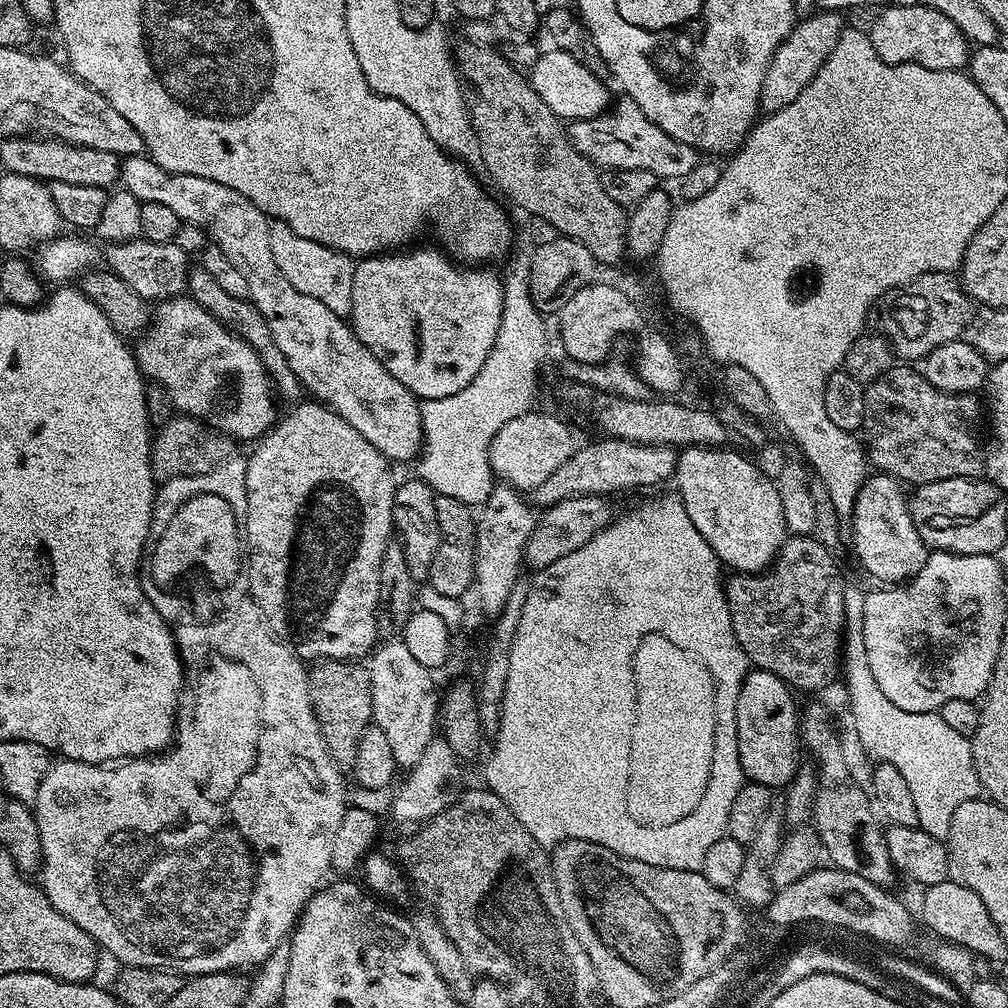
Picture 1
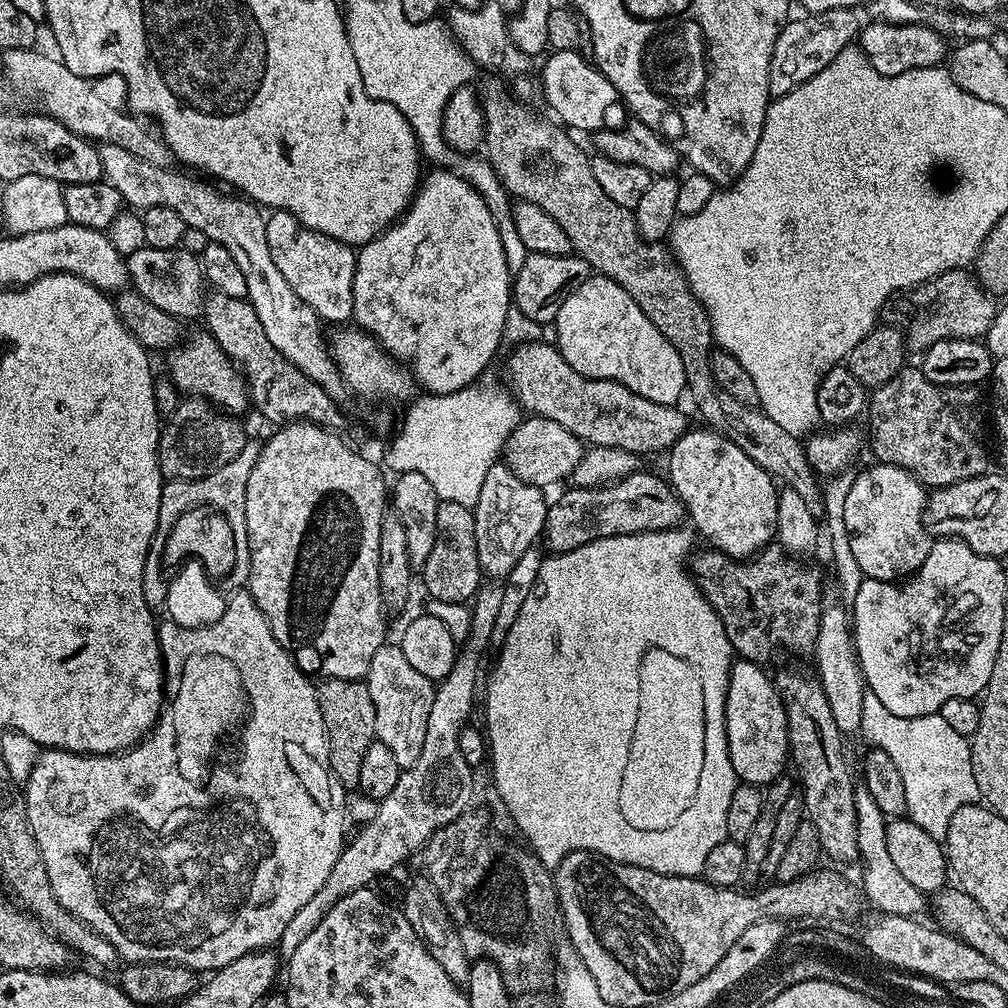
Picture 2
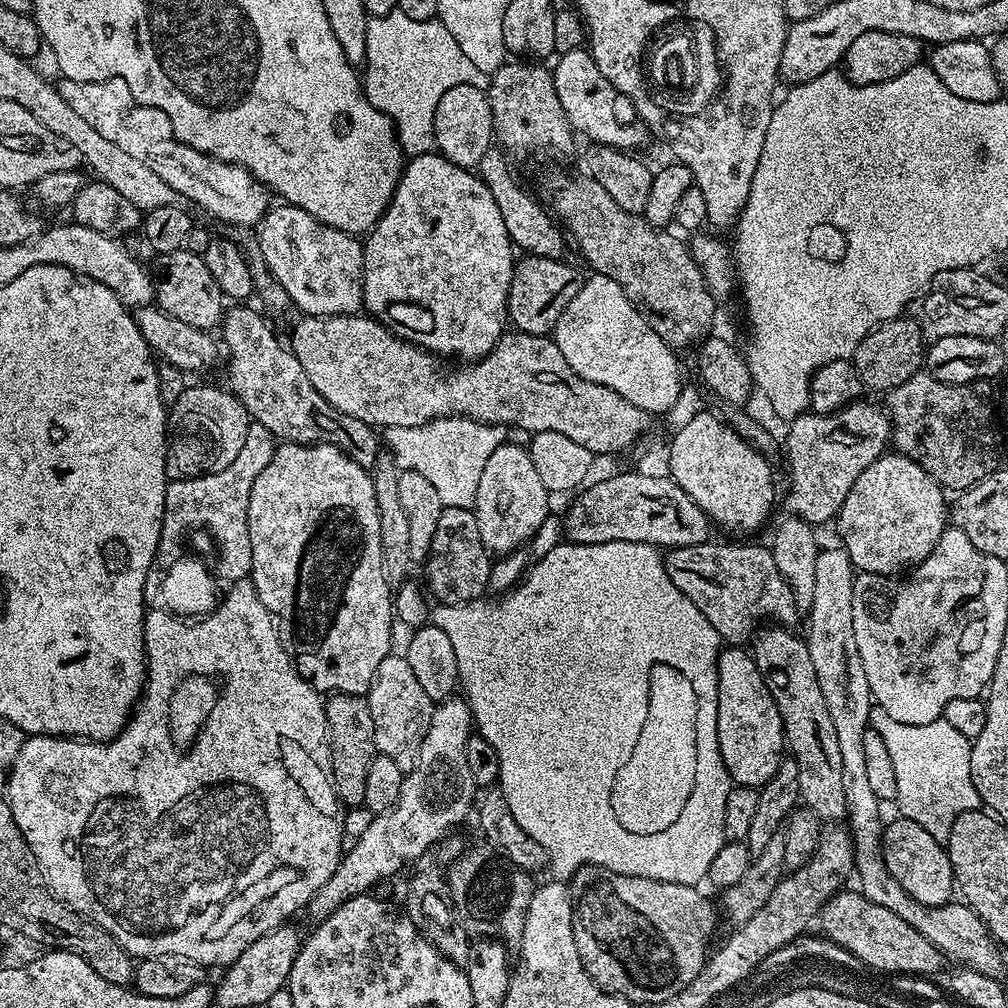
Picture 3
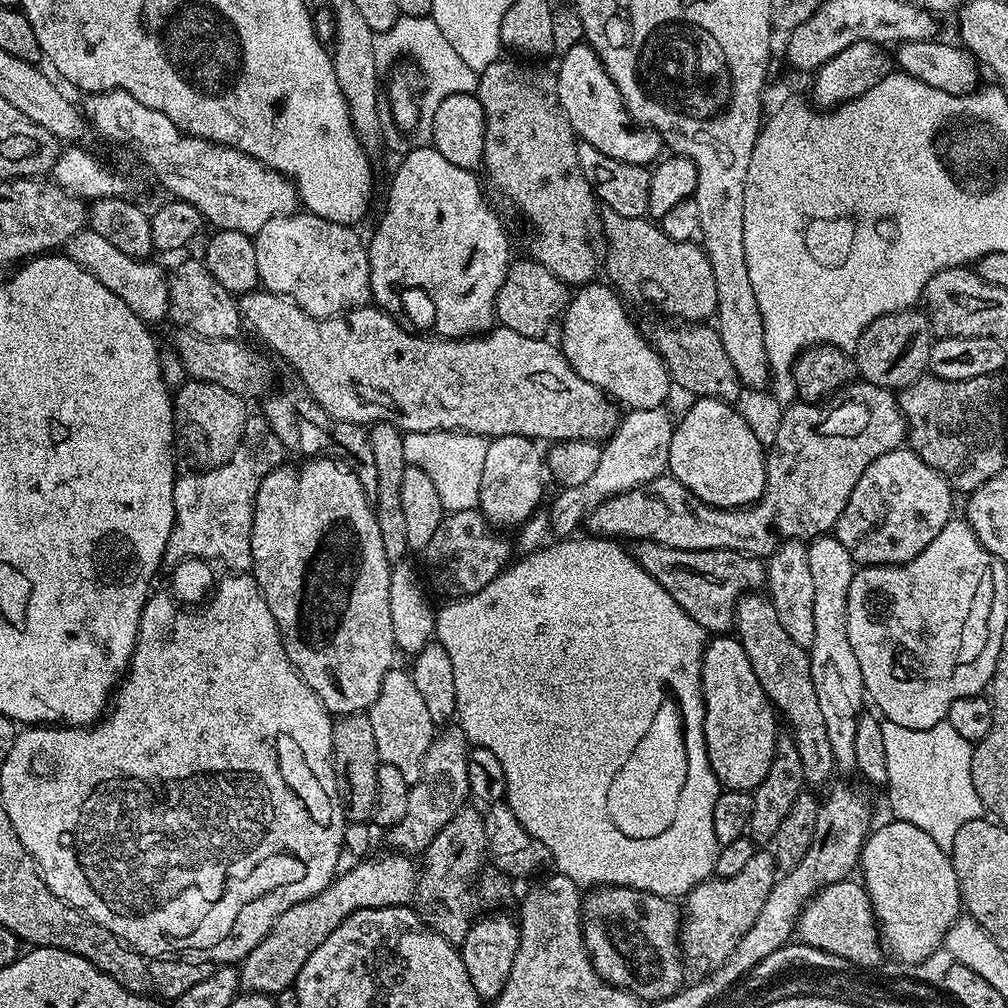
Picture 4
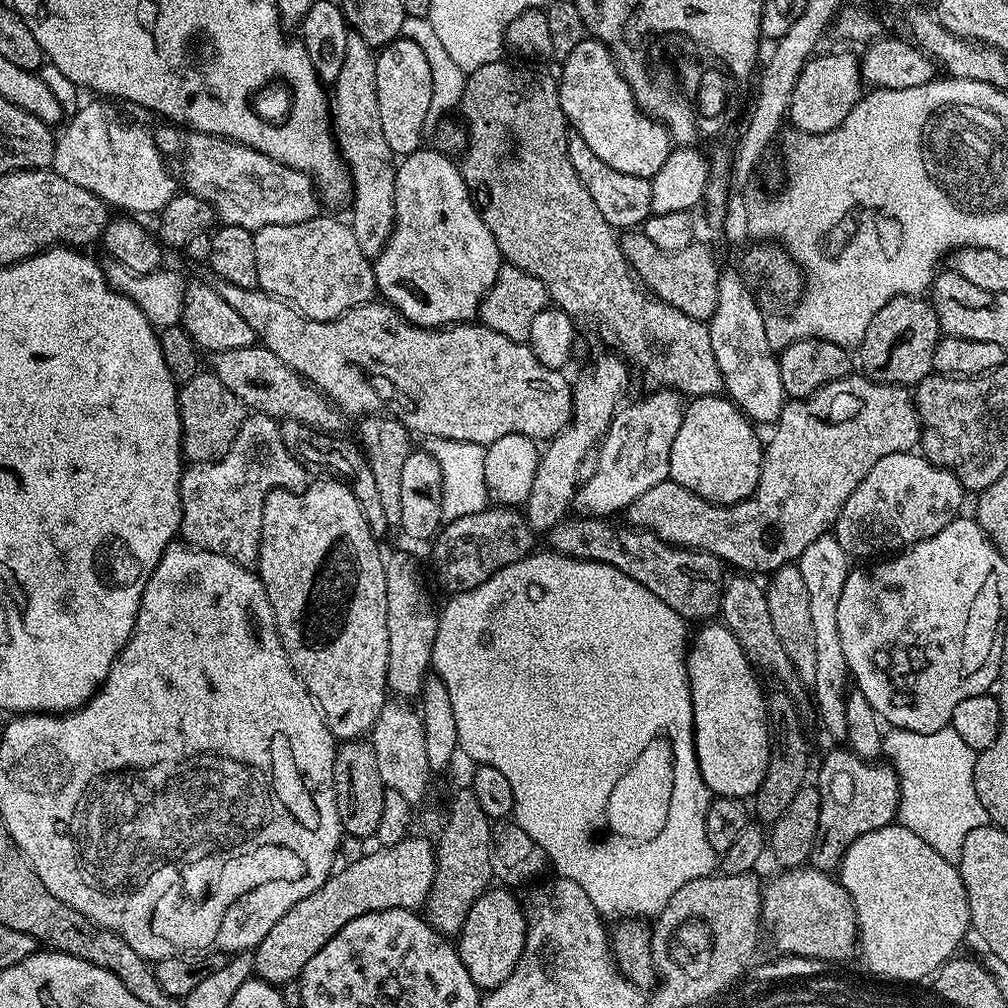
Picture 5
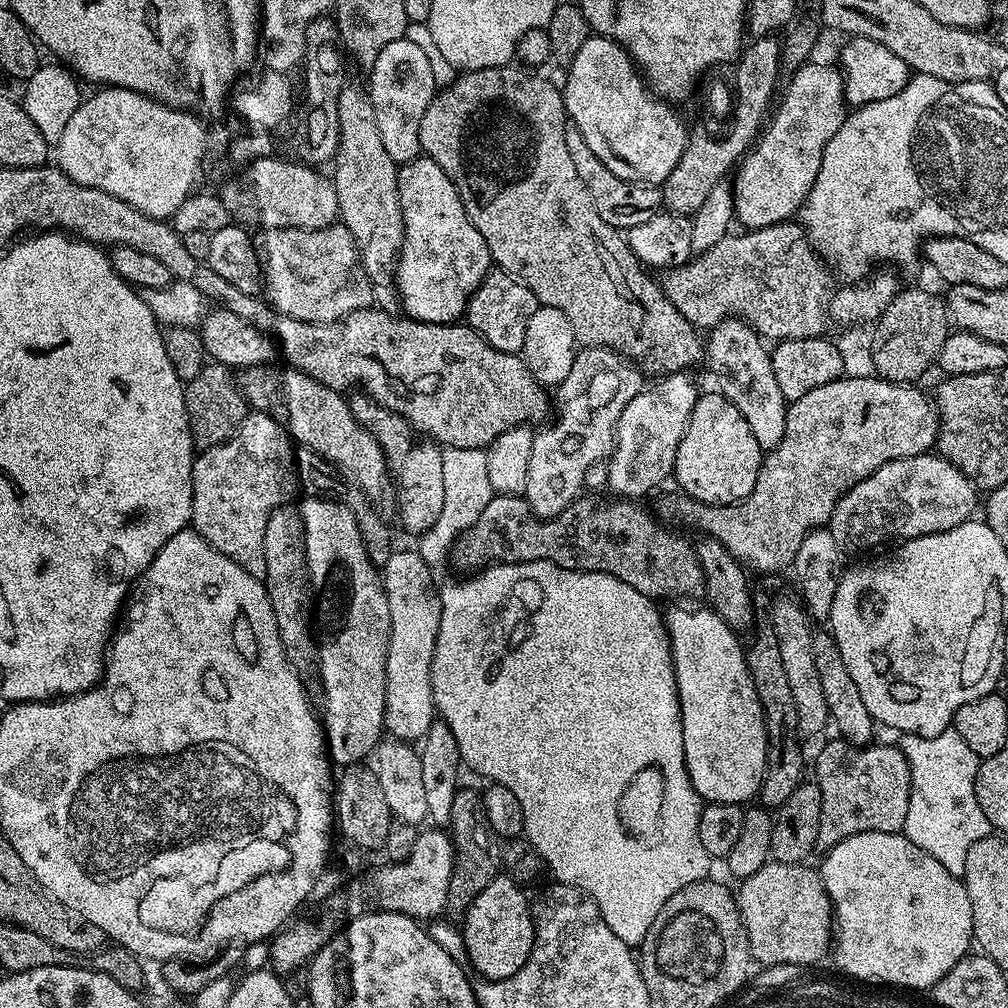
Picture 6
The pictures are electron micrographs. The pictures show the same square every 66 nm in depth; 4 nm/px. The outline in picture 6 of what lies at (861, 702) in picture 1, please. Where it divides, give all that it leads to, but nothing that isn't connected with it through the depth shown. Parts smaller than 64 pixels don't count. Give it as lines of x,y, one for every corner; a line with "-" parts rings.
955,730
943,732
934,738
901,735
898,747
910,766
910,810
906,810
903,835
908,836
914,846
922,846
930,858
938,858
938,862
942,862
950,874
963,877
970,848
980,839
986,839
993,831
992,823
986,814
982,814
982,806
978,806
976,797
976,772
980,769
981,757
976,756
970,746
966,746
962,734

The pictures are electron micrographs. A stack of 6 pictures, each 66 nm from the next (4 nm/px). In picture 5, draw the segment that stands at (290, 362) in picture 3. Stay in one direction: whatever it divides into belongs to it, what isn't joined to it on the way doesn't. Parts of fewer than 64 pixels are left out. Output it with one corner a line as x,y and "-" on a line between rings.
297,420
283,421
280,424
280,433
284,444
292,451
293,456
303,461
305,465
317,464
320,468
329,468
332,471
329,473
343,479
344,483
348,485
348,489
354,494
354,498
358,498
358,502
362,506
362,514
366,514
366,522
372,533
378,538
384,538
384,535
390,531
390,525
374,483
374,474
370,470
363,451
355,443
352,445
348,440
336,440
340,438
326,432
318,432
315,428
307,428

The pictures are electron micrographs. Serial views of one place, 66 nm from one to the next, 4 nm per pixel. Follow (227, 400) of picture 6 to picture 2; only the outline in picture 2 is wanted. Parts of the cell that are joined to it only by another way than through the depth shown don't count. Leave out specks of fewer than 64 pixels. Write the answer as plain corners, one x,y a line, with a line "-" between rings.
181,399
174,414
163,421
160,430
160,449
156,453
165,481
197,480
234,462
250,442
250,436
236,420
239,419
235,415
220,411
206,400

